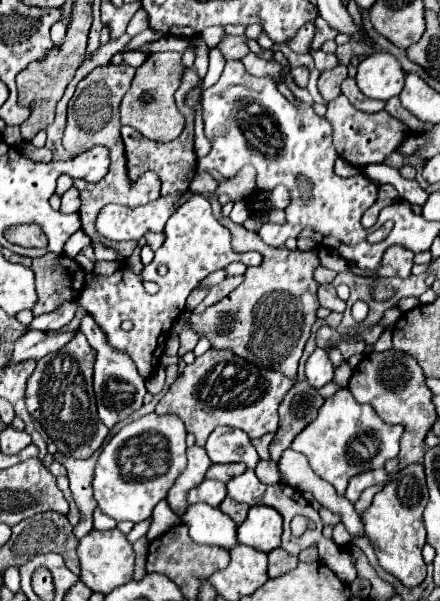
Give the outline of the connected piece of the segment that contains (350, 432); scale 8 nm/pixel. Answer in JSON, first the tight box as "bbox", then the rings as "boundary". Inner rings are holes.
{"bbox":[291,388,403,494],"boundary":[[[347,388],[333,394],[333,398],[325,400],[317,418],[293,440],[291,448],[307,456],[313,472],[329,482],[337,494],[345,494],[349,480],[365,470],[381,468],[385,460],[395,458],[399,452],[403,428],[385,424],[371,404],[357,404]]]}

